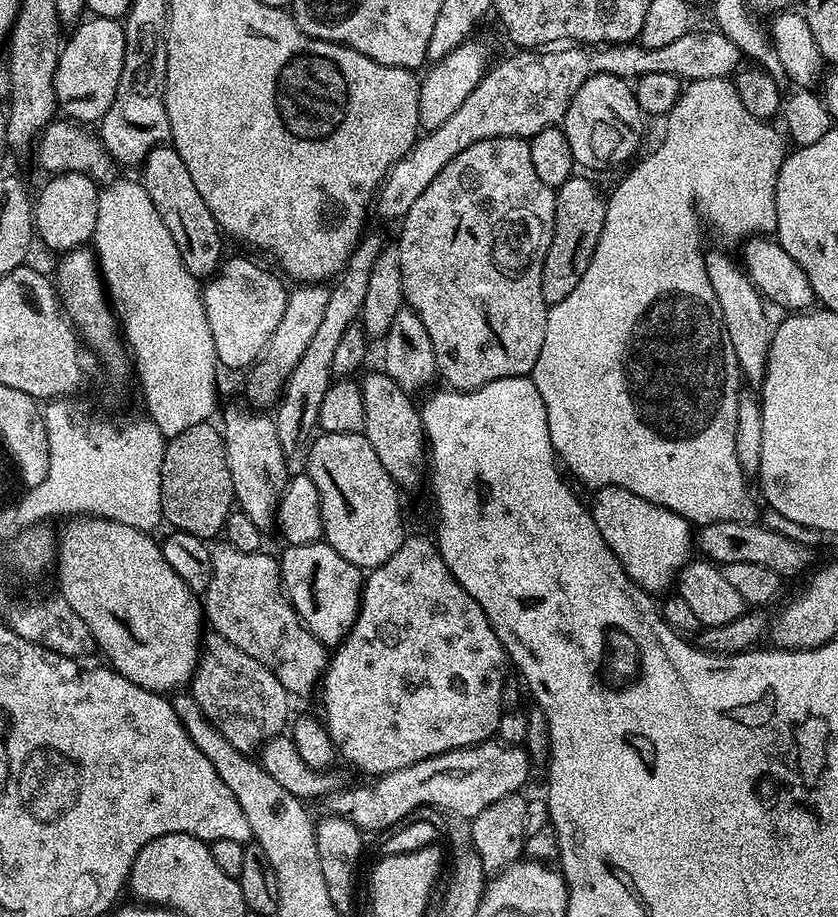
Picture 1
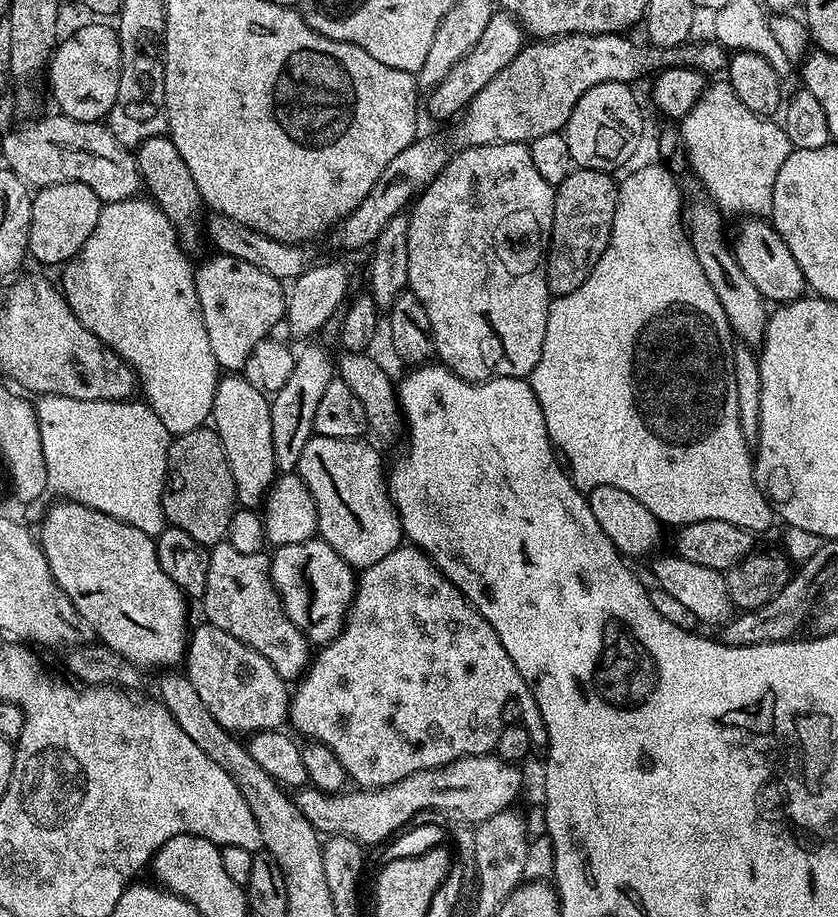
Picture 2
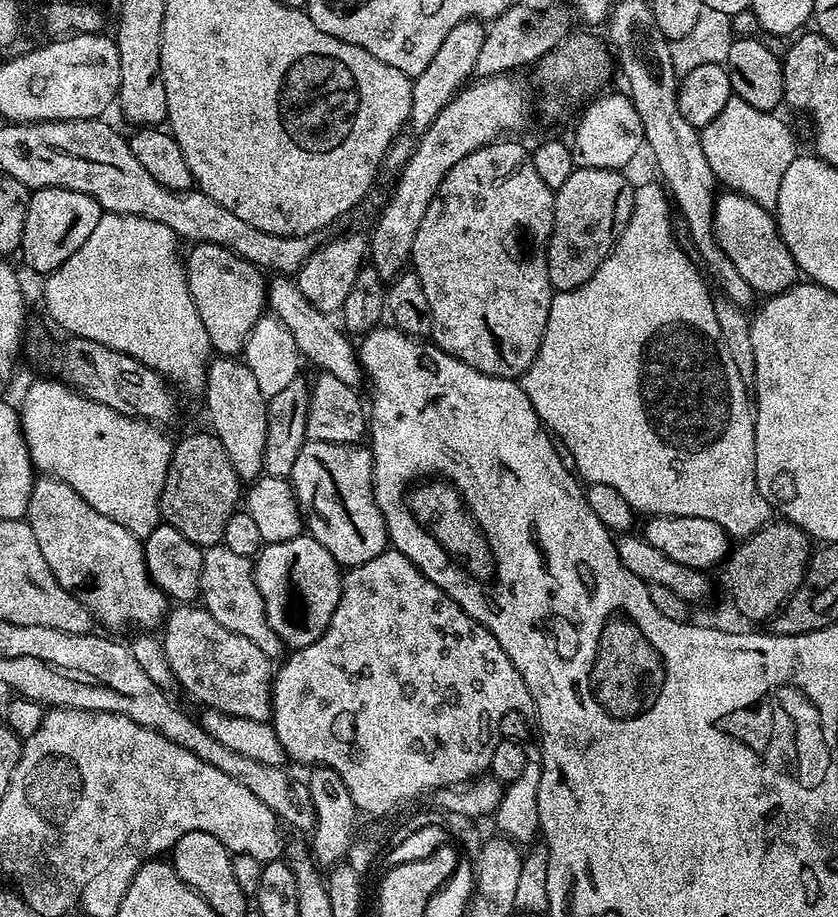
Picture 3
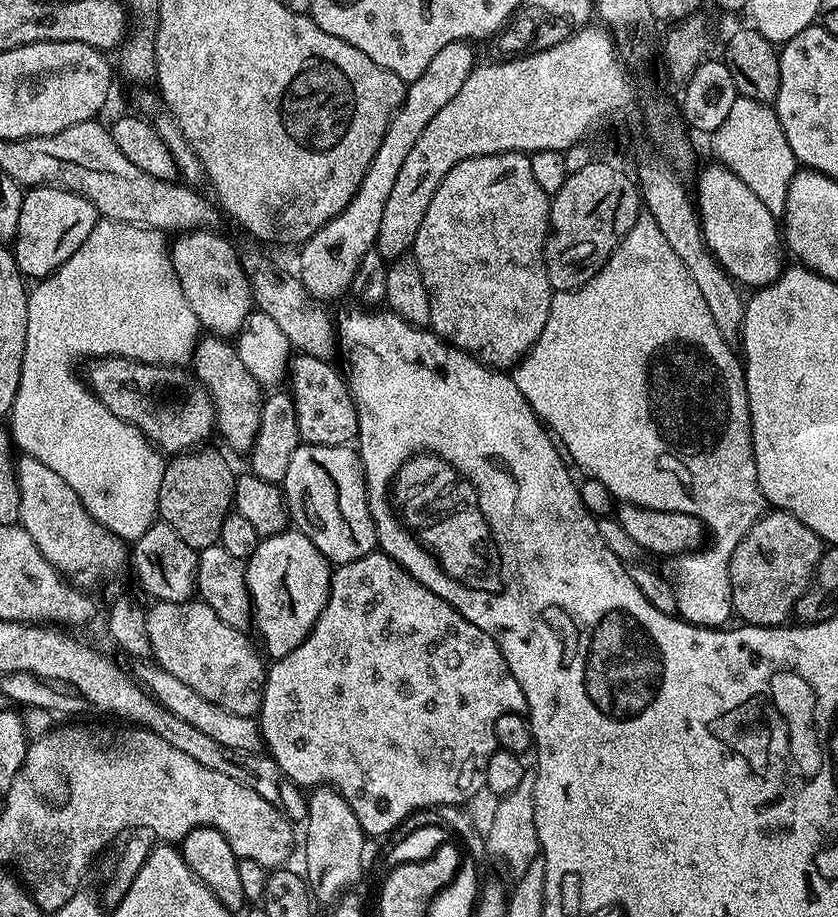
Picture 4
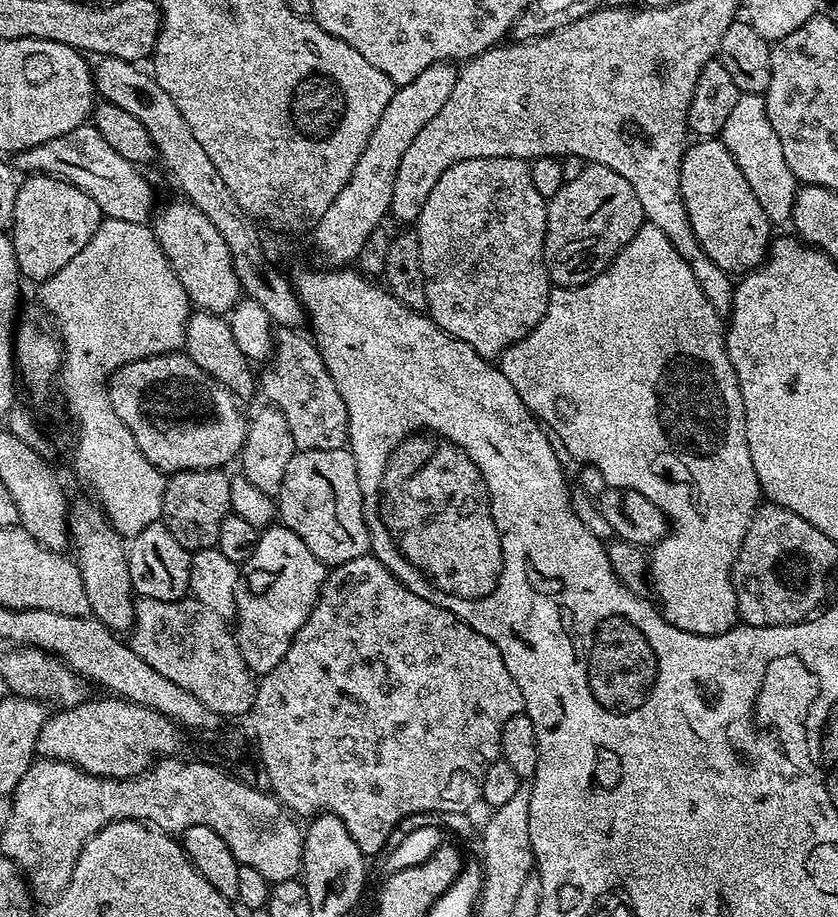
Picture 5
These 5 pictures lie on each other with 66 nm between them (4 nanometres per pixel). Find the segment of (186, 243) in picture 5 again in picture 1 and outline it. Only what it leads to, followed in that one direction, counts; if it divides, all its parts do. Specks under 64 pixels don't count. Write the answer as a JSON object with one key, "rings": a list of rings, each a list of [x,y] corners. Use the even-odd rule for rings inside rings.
{"rings":[[[230,256],[217,268],[215,276],[203,285],[204,309],[206,322],[210,322],[210,334],[214,338],[217,361],[223,367],[225,364],[228,368],[247,370],[260,359],[260,353],[270,342],[274,330],[278,330],[278,322],[282,322],[282,313],[286,311],[289,289],[284,288],[285,281],[275,271],[267,272],[262,265],[255,264],[244,256]]]}

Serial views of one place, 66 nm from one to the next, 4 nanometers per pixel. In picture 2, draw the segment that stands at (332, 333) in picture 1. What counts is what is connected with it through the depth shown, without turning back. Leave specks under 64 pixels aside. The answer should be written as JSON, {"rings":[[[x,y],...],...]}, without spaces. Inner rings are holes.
{"rings":[[[308,344],[295,353],[295,364],[290,378],[271,397],[270,426],[274,438],[274,462],[281,473],[296,472],[300,466],[302,450],[313,436],[314,413],[318,411],[318,401],[326,386],[334,378],[334,356],[320,344]]]}

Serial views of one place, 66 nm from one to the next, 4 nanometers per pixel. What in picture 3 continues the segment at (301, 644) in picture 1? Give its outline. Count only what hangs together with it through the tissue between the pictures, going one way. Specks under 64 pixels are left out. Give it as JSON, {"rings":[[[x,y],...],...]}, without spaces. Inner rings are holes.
{"rings":[[[223,542],[214,545],[213,548],[205,548],[199,599],[214,618],[214,622],[222,622],[226,630],[234,630],[234,634],[250,638],[250,642],[254,642],[254,646],[258,646],[258,650],[265,652],[269,658],[276,658],[279,654],[282,641],[268,624],[268,615],[264,609],[262,594],[256,585],[252,560],[226,550]]]}

